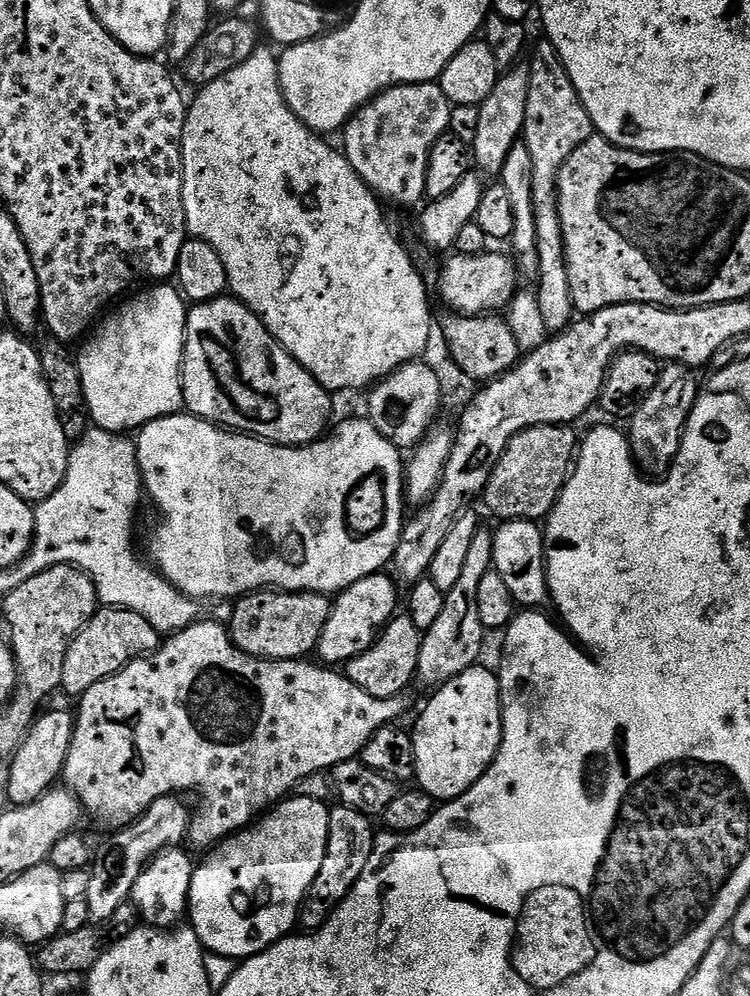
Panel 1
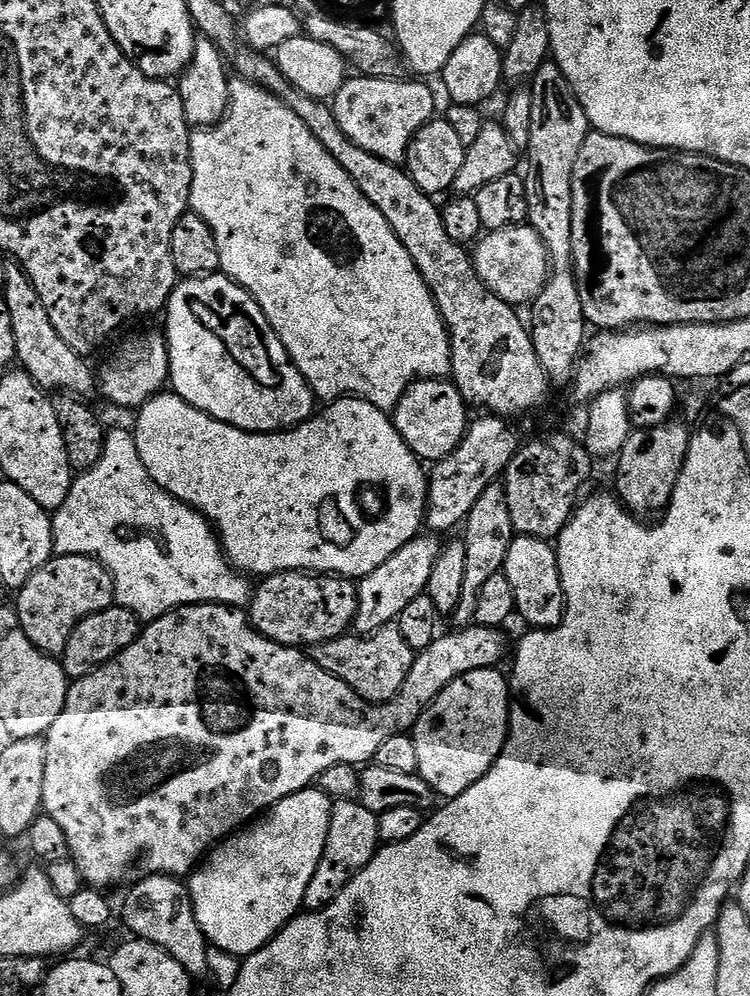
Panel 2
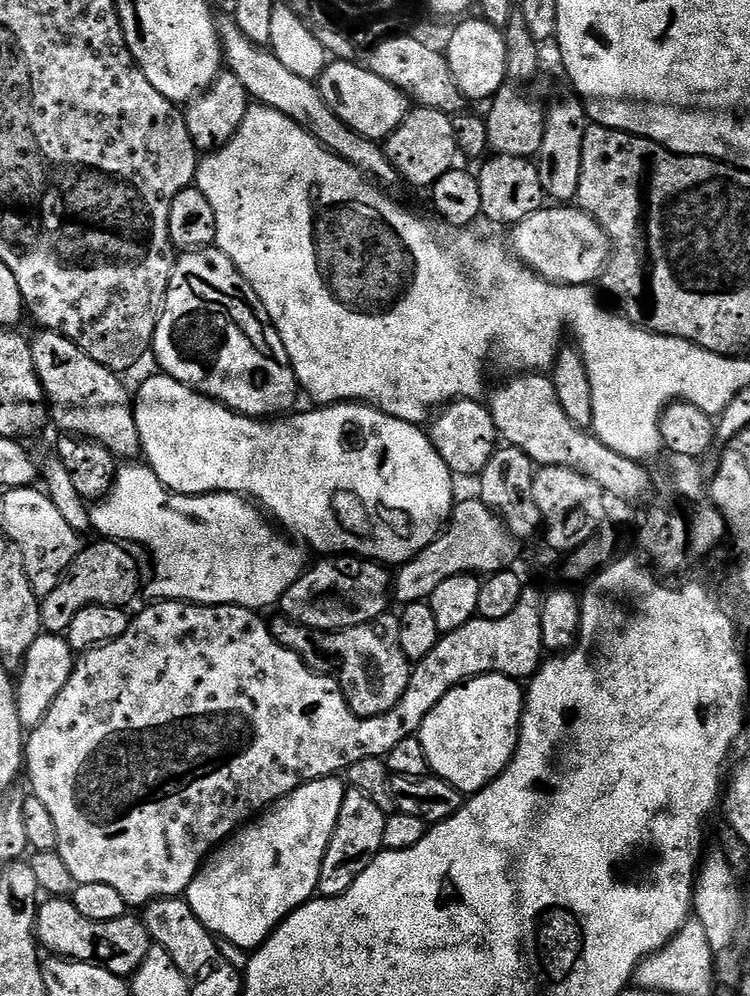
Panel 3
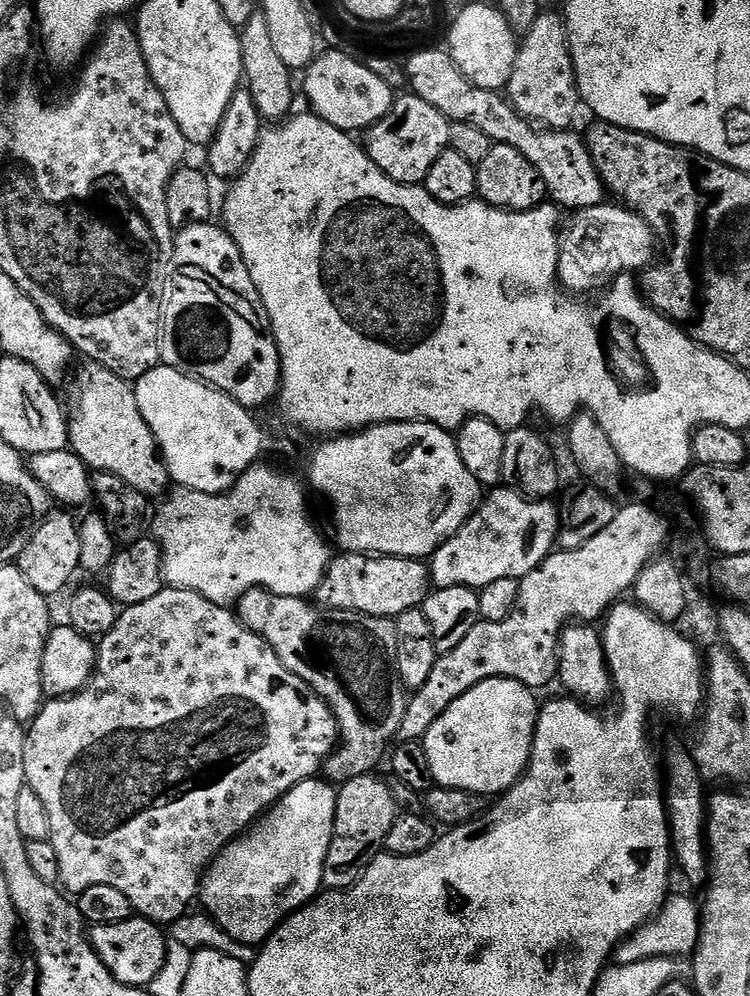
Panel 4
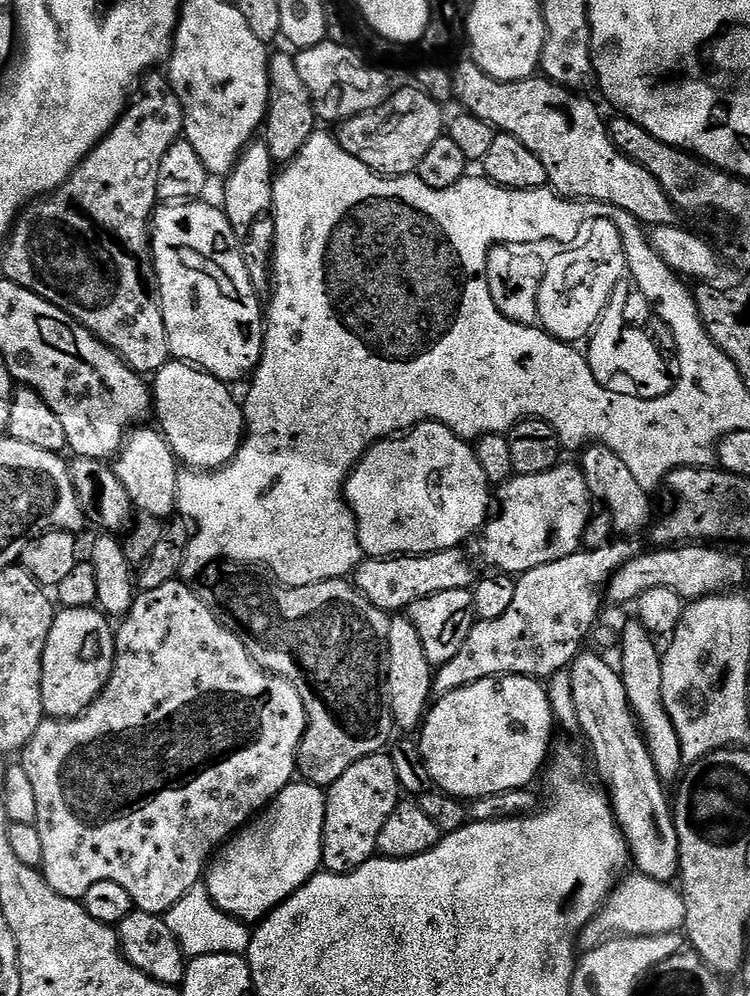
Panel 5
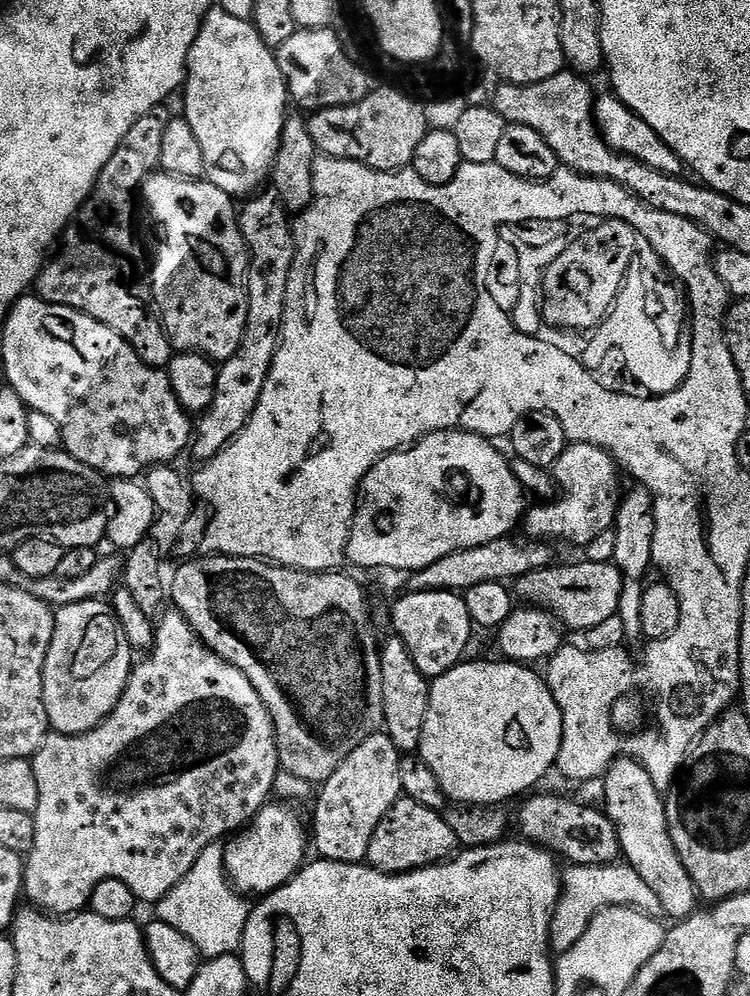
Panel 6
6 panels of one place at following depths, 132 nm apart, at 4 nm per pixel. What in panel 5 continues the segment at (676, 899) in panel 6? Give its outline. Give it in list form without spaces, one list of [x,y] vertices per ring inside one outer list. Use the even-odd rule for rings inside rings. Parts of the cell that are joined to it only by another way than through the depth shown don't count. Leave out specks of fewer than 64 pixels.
[[[596,650],[581,651],[570,665],[572,677],[574,708],[577,710],[579,731],[584,731],[586,739],[592,743],[592,760],[598,771],[604,775],[603,783],[612,802],[612,811],[616,813],[624,836],[628,839],[630,860],[635,871],[642,876],[649,876],[663,884],[675,881],[680,874],[680,847],[676,833],[676,818],[666,786],[658,778],[658,770],[654,770],[654,758],[650,758],[648,744],[644,741],[640,725],[632,715],[632,707],[626,698],[626,686],[622,682],[619,671],[603,660]]]

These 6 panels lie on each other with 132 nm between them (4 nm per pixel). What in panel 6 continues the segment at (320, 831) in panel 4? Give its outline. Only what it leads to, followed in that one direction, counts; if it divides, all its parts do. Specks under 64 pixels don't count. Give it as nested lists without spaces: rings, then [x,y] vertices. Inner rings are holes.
[[[269,802],[260,809],[251,824],[227,841],[224,869],[227,870],[229,881],[237,892],[273,892],[275,888],[281,888],[288,883],[304,867],[304,855],[310,852],[310,836],[306,831],[306,824],[300,821],[295,810],[295,807],[284,802]]]

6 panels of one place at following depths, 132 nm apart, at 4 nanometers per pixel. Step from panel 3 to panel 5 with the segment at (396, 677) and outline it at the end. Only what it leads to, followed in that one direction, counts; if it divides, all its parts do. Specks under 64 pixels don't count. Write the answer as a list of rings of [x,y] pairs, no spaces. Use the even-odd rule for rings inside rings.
[[[235,562],[211,564],[200,573],[195,590],[202,602],[206,602],[214,618],[218,618],[226,630],[230,630],[243,642],[259,668],[289,680],[298,690],[302,706],[306,706],[308,729],[300,739],[296,767],[307,783],[330,786],[338,782],[338,778],[342,778],[342,774],[346,774],[354,762],[383,753],[393,739],[392,705],[386,695],[389,613],[371,604],[355,583],[347,579],[285,588],[279,582],[263,580],[252,572],[255,571]]]

